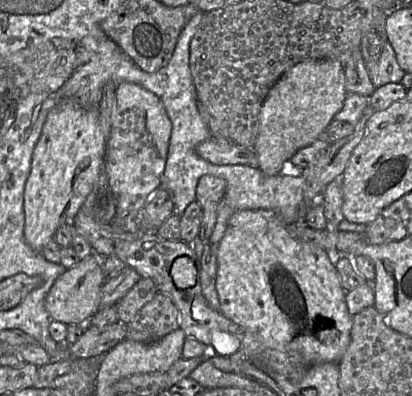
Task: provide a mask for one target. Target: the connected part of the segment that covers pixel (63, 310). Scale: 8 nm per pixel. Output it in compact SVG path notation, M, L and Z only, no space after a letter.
M92 254L60 275L45 298L45 308L51 319L66 325L85 325L100 310L101 291L105 273L101 261Z

